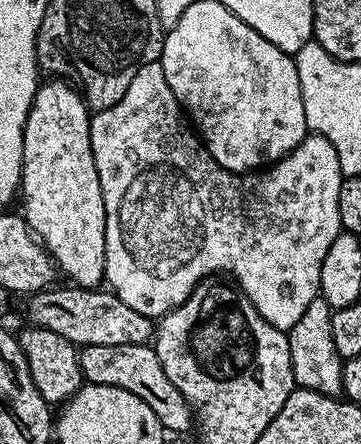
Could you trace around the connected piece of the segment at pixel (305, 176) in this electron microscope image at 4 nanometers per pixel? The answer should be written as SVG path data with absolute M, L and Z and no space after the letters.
M161 61L144 64L140 72L136 72L132 84L128 84L128 92L112 108L97 111L90 120L90 139L92 140L92 156L96 160L96 176L100 176L100 192L104 196L104 212L106 213L106 276L109 289L124 304L136 308L136 312L144 312L144 316L155 320L161 319L169 310L176 309L184 300L190 298L190 293L198 283L211 276L226 275L236 283L248 300L277 330L290 331L307 311L308 304L320 294L320 268L324 264L324 256L328 256L328 248L332 248L332 240L343 233L340 224L340 184L343 173L336 148L324 136L310 132L306 139L292 152L288 152L280 161L267 165L265 168L248 174L234 174L216 164L214 157L206 147L195 127L188 121L184 108L176 100L172 88L168 88L168 80L164 77Z

